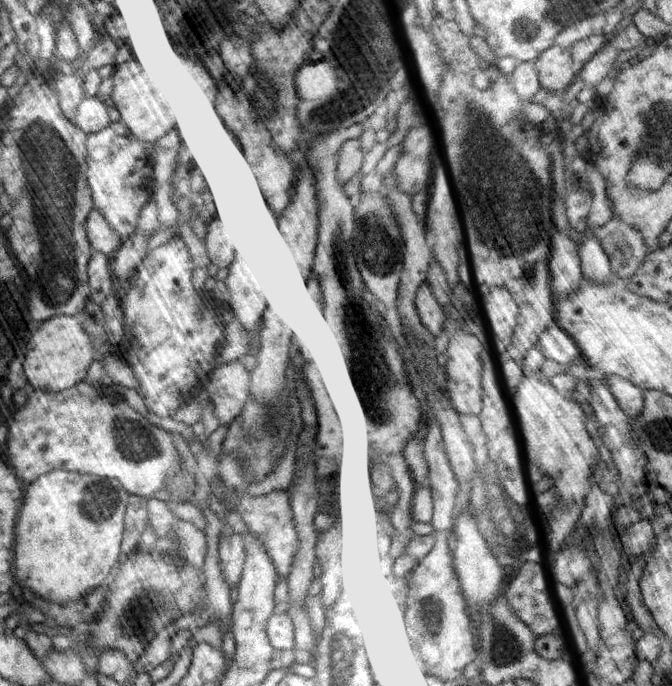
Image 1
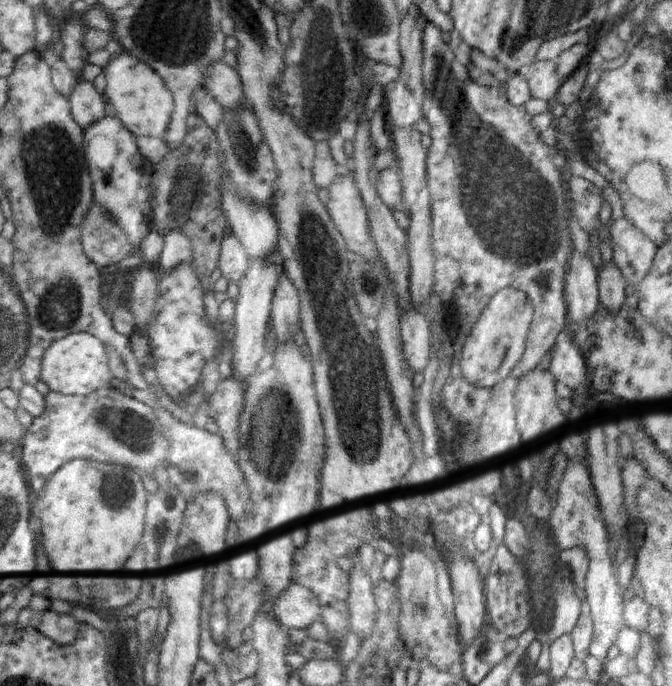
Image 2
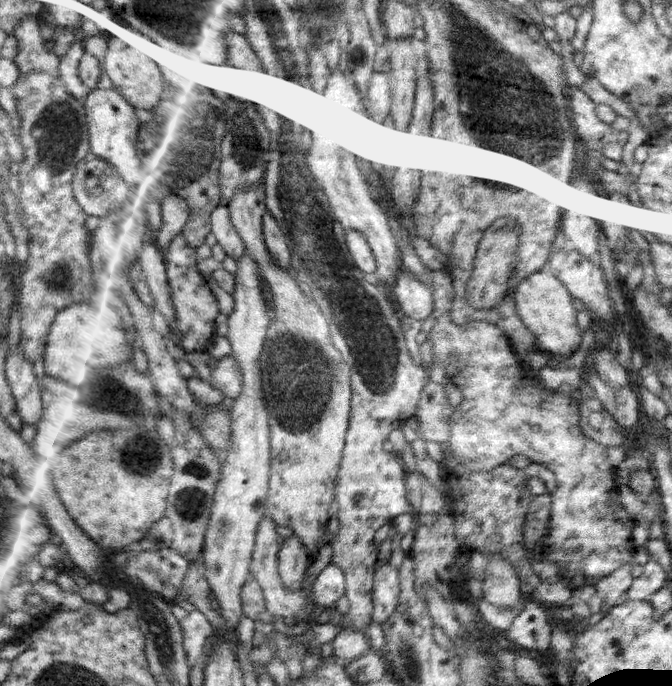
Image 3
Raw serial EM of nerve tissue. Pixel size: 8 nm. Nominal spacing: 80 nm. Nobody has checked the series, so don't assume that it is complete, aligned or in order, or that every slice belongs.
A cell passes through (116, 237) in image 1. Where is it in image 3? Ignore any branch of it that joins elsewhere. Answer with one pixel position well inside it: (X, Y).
(98, 187)

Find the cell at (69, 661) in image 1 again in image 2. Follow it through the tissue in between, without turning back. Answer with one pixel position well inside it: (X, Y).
(62, 629)

